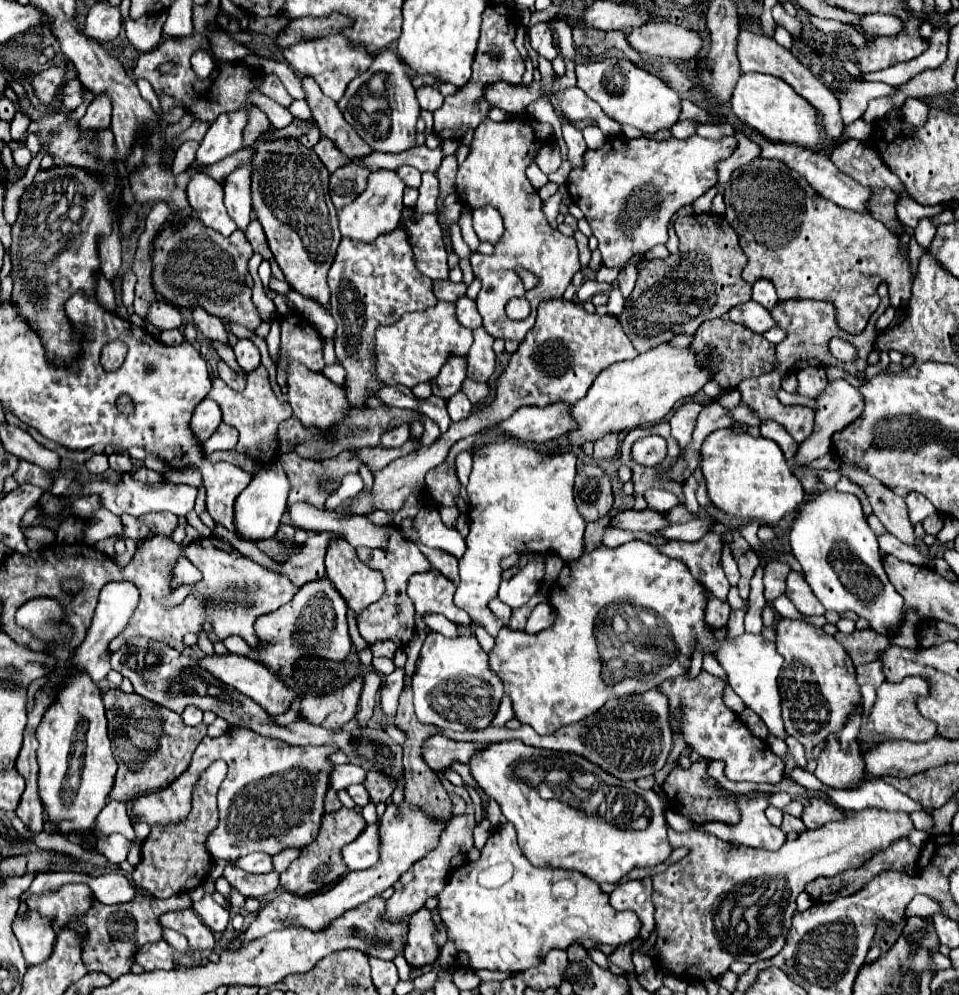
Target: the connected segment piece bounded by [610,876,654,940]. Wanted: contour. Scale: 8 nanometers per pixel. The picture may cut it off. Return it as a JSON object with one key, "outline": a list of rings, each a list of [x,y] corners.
{"outline":[[[646,876],[642,880],[630,880],[622,886],[618,886],[610,894],[610,904],[616,910],[632,910],[638,914],[642,922],[640,936],[642,940],[648,940],[648,936],[654,930],[654,906],[652,906],[652,878]]]}

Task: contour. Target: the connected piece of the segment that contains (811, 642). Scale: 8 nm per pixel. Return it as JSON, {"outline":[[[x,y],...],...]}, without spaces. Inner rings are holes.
{"outline":[[[780,618],[776,626],[776,646],[786,660],[778,676],[784,728],[806,748],[812,748],[832,732],[838,732],[848,716],[852,716],[852,712],[862,704],[856,666],[832,636],[802,620]]]}

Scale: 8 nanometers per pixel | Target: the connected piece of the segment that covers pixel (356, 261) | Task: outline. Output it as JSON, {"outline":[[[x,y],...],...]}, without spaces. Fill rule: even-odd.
{"outline":[[[404,226],[380,236],[372,244],[342,238],[338,254],[328,272],[330,312],[336,320],[336,356],[346,368],[348,384],[344,384],[346,400],[352,408],[366,408],[366,398],[376,396],[384,384],[376,380],[374,362],[374,332],[380,326],[390,326],[406,312],[420,312],[436,304],[432,280],[416,268],[408,232]]]}

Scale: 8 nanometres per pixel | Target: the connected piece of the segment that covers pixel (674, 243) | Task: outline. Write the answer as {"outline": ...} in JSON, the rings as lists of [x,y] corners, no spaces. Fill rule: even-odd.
{"outline":[[[676,214],[672,216],[668,225],[669,240],[666,244],[668,251],[672,254],[679,253],[679,239],[674,230],[674,222],[676,221]]]}

